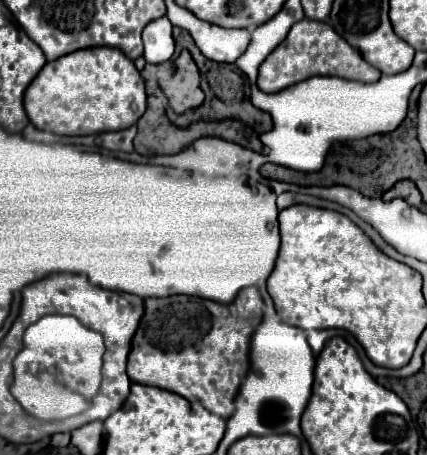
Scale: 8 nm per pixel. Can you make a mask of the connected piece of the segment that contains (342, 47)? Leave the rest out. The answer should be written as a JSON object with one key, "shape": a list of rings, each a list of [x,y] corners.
{"shape":[[[304,18],[290,28],[286,40],[260,66],[258,88],[266,94],[274,94],[312,76],[338,76],[358,82],[376,82],[380,78],[380,72],[374,66],[370,66],[360,56],[360,52],[348,46],[348,42],[342,36],[338,36],[330,24]]]}

